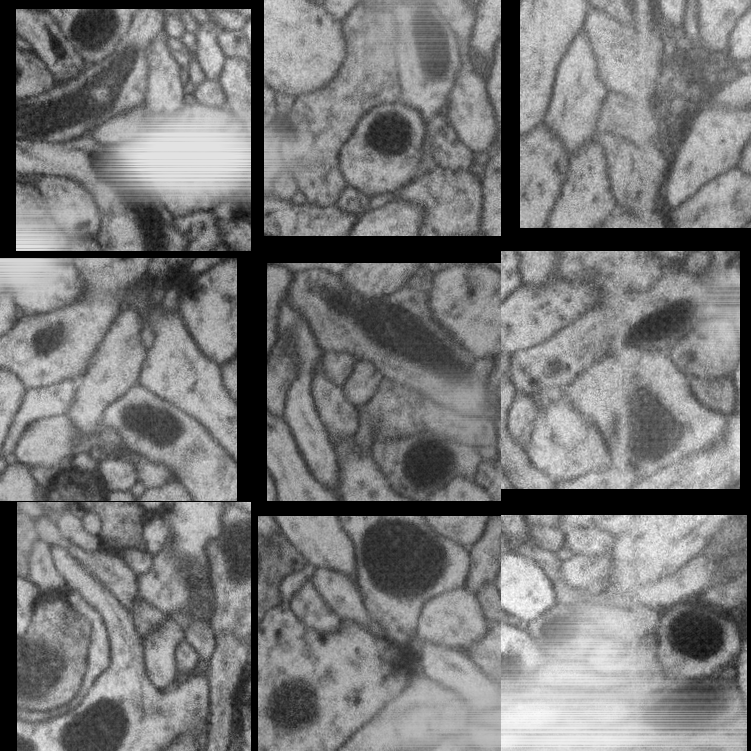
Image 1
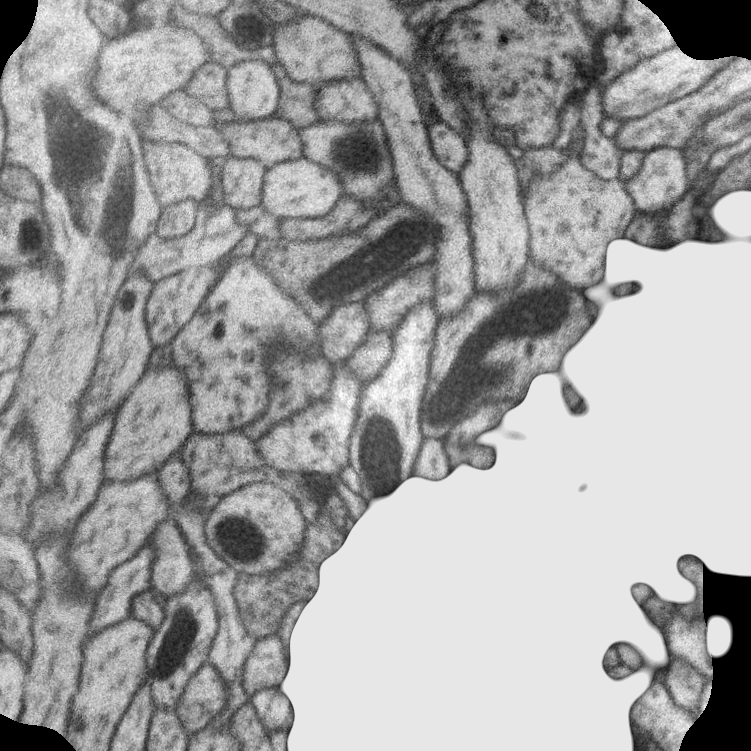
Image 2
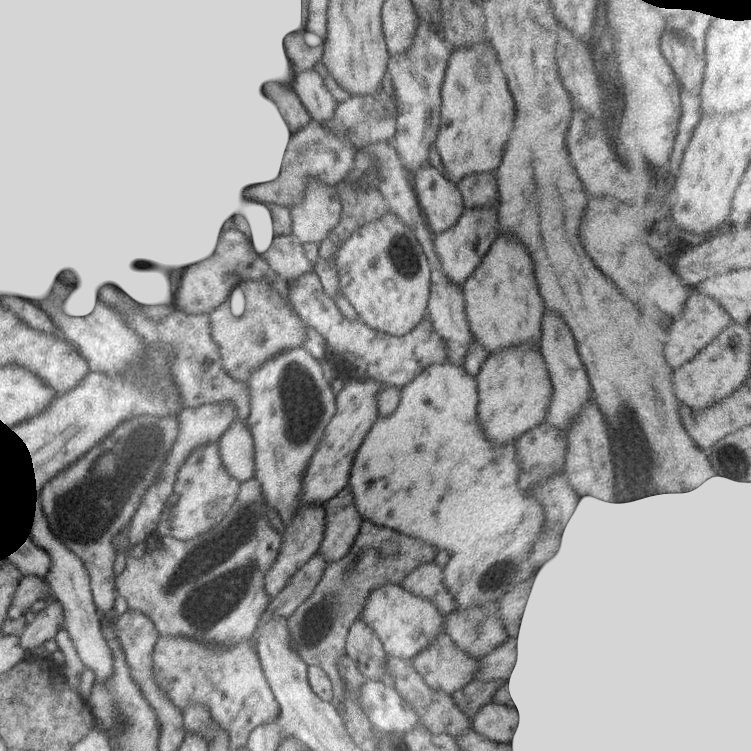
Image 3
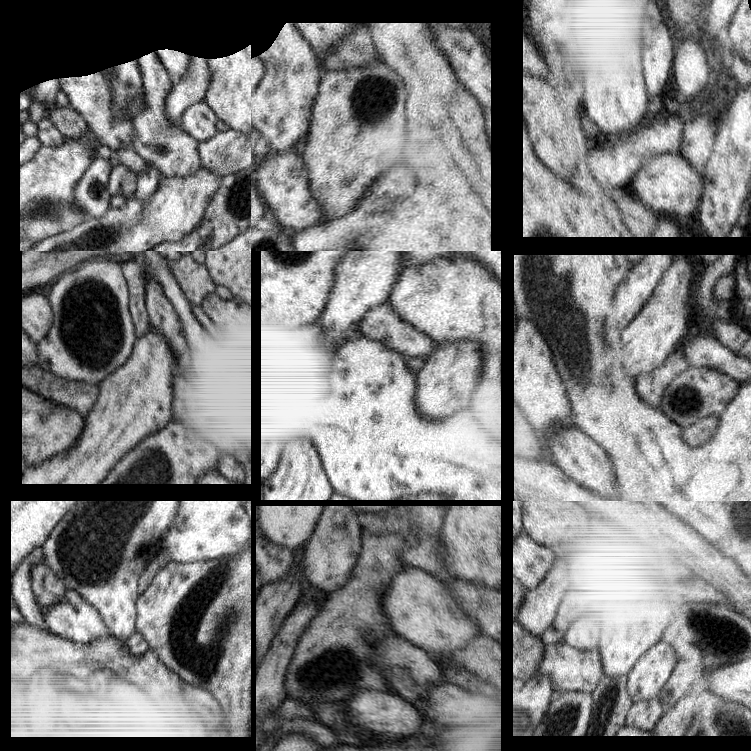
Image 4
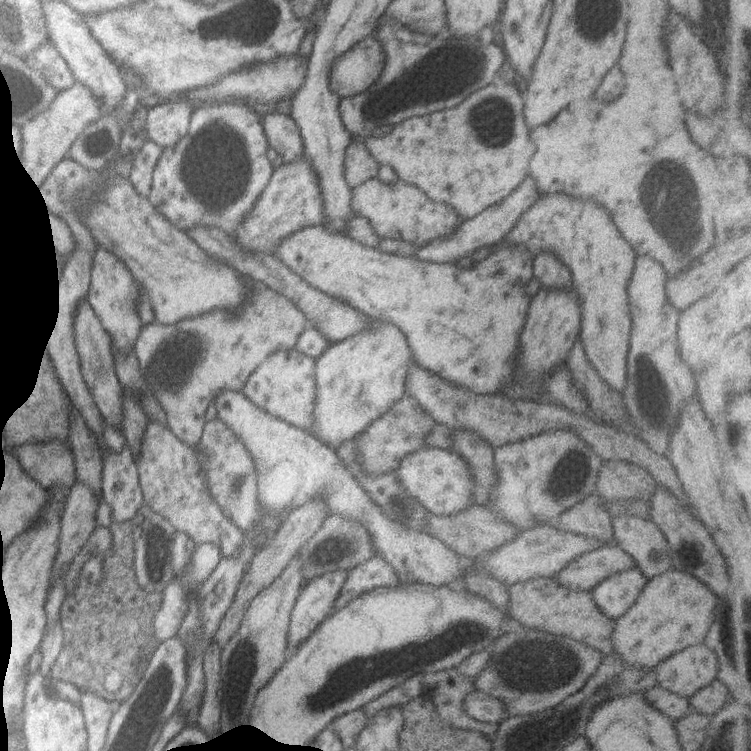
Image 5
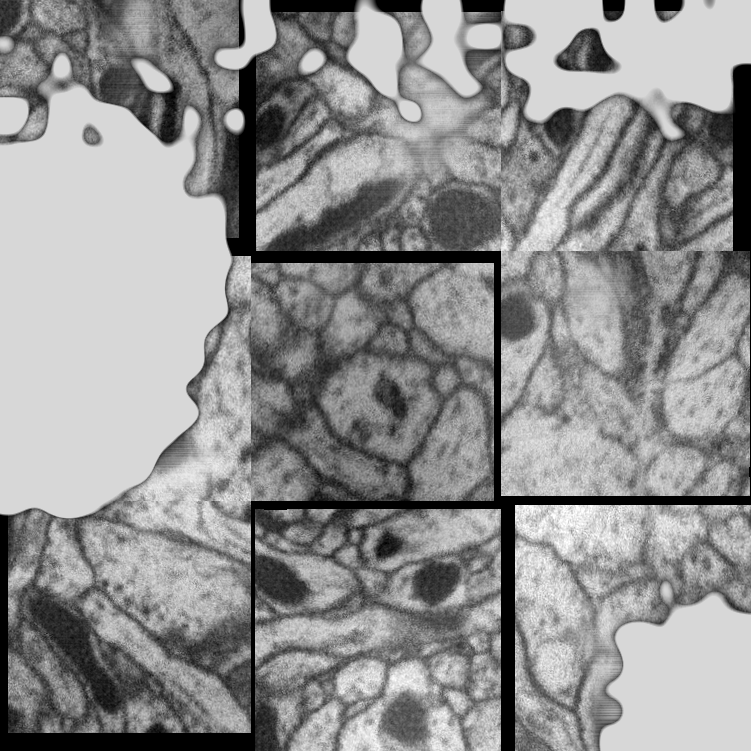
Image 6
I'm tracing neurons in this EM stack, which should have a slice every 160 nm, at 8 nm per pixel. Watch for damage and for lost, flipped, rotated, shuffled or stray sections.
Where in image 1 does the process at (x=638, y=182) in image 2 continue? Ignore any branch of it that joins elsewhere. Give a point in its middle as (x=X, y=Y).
(x=160, y=646)

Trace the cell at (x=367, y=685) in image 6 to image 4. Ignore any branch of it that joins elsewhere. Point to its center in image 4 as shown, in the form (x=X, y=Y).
(x=35, y=314)

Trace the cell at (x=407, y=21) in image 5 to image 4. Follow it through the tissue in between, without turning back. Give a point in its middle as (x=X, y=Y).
(x=228, y=153)

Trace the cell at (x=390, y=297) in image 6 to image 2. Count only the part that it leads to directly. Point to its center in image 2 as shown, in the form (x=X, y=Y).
(x=256, y=530)

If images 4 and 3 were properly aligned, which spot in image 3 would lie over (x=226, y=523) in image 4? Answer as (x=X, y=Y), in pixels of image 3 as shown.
(x=221, y=513)

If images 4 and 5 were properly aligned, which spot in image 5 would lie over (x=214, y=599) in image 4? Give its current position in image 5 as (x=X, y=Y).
(x=270, y=455)

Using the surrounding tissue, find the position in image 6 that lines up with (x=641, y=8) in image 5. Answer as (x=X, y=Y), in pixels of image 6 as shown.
(x=563, y=297)

